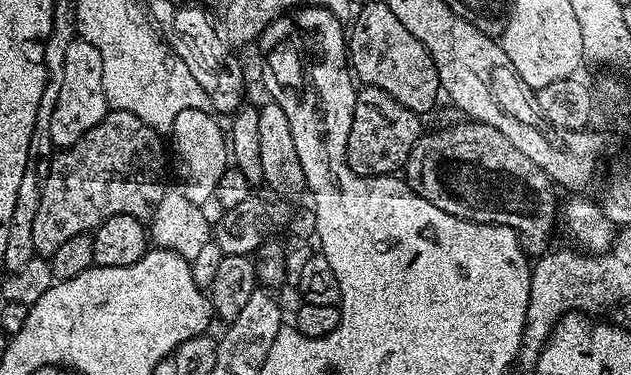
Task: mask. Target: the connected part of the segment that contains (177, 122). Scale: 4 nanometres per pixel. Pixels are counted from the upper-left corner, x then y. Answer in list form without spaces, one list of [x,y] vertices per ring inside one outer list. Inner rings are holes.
[[[188,109],[179,111],[173,120],[171,136],[171,153],[177,156],[177,181],[183,195],[199,206],[213,201],[213,192],[220,176],[225,169],[230,168],[230,142],[227,140],[226,130],[212,112],[204,109]]]

